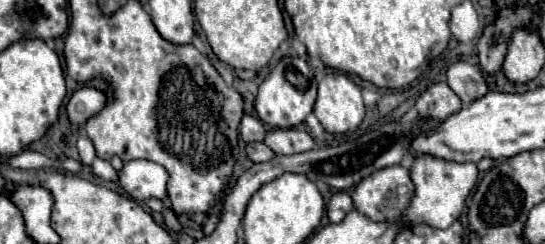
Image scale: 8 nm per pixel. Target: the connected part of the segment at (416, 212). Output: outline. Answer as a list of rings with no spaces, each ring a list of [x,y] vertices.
[[[414,156],[414,164],[410,168],[412,182],[416,186],[414,198],[410,208],[404,212],[404,220],[408,224],[430,224],[434,228],[448,228],[452,222],[456,222],[464,210],[464,202],[468,194],[474,190],[478,182],[479,170],[476,164],[466,162],[446,162],[432,156]]]

